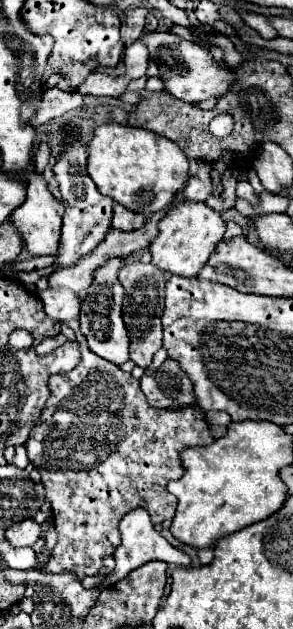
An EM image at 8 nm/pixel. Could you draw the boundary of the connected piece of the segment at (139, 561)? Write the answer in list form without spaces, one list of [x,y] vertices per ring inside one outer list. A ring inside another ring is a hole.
[[[136,509],[132,513],[128,513],[124,517],[124,521],[120,521],[120,533],[122,533],[122,543],[120,547],[116,549],[114,553],[114,561],[116,561],[116,569],[112,575],[104,577],[104,581],[98,585],[98,589],[104,589],[104,587],[110,587],[110,585],[116,585],[120,579],[124,579],[132,569],[138,569],[140,565],[148,563],[148,561],[164,561],[164,563],[174,563],[174,565],[190,565],[192,563],[192,557],[188,553],[184,553],[182,549],[170,545],[152,525],[146,509]]]

